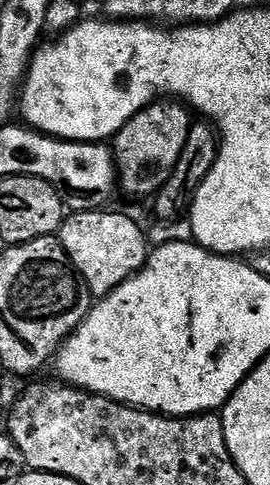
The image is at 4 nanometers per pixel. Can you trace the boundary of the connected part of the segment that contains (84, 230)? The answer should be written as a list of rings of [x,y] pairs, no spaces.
[[[110,211],[70,212],[60,229],[64,250],[94,298],[106,296],[125,280],[131,280],[146,265],[148,255],[146,236],[141,226],[122,212]]]

